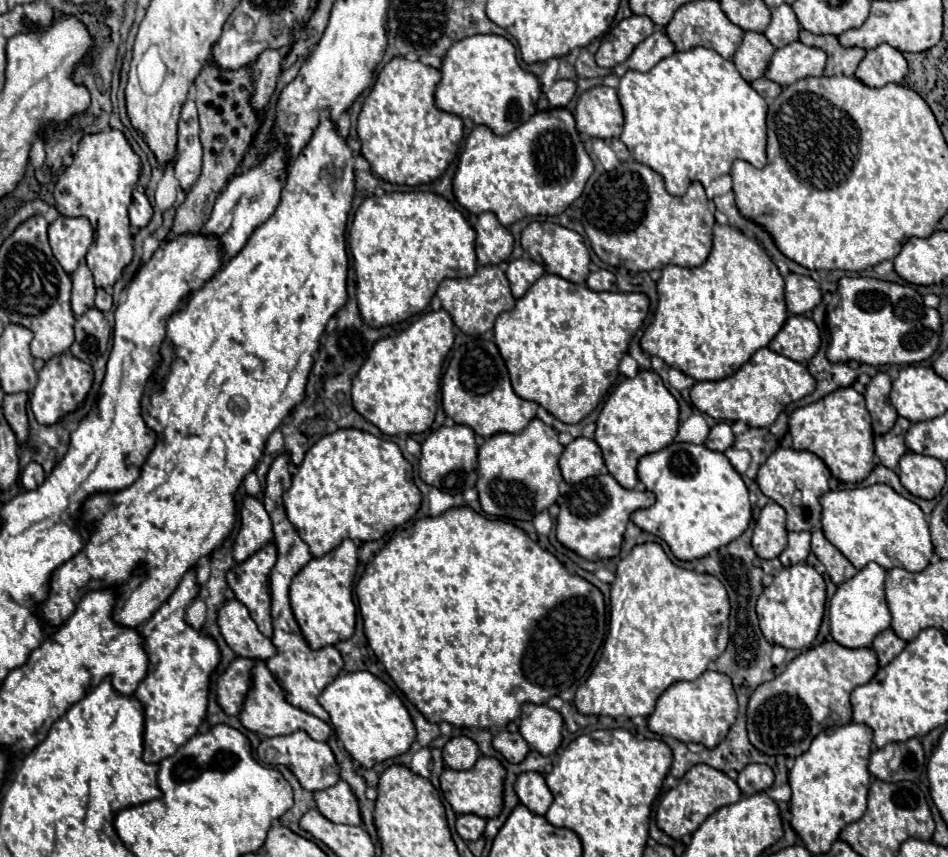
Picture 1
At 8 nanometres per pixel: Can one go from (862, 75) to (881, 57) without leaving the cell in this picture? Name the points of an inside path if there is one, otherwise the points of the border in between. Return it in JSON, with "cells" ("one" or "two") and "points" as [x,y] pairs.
{"cells":"one","points":[[869,64]]}

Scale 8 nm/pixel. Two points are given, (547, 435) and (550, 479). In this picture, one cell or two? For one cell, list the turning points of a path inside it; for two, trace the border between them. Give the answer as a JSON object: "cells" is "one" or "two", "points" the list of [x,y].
{"cells":"one","points":[[537,457]]}

